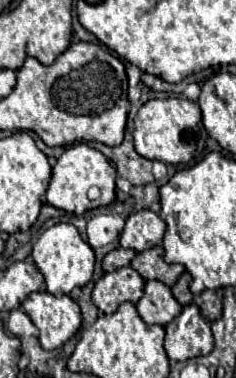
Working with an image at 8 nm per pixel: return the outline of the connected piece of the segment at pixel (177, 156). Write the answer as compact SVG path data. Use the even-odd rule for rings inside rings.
M169 97L169 99L151 99L147 101L137 117L133 129L135 151L151 161L163 161L171 165L189 163L195 157L197 149L203 149L207 141L207 131L201 121L201 109L195 101Z

